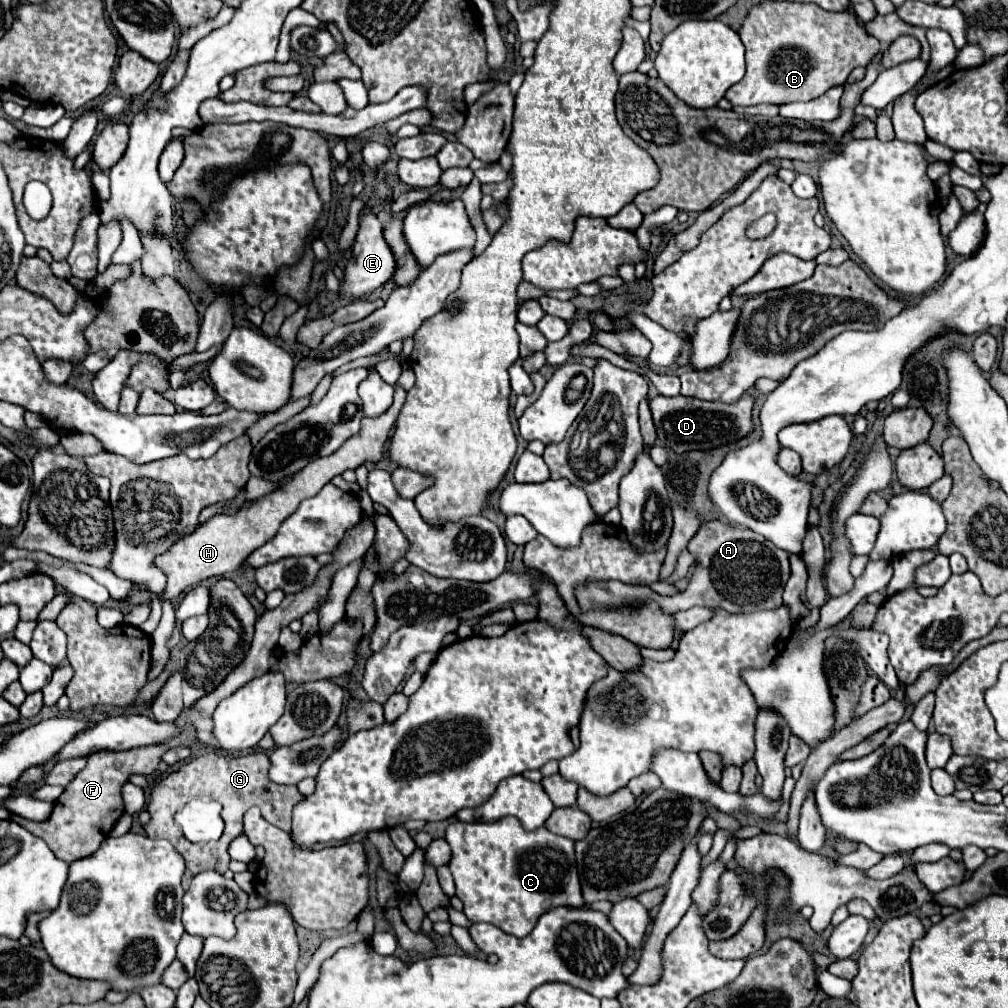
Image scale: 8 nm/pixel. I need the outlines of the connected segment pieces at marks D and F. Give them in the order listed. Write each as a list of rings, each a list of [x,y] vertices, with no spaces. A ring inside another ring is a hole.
[[[744,393],[736,403],[722,403],[722,401],[700,401],[694,397],[662,397],[650,401],[654,425],[658,431],[658,439],[676,453],[688,451],[710,451],[722,445],[736,443],[738,439],[752,433],[752,407],[754,397]]]
[[[184,713],[178,717],[176,723],[180,723],[184,727],[184,733],[180,737],[172,739],[170,743],[138,747],[138,749],[130,749],[130,751],[96,751],[96,753],[88,755],[86,767],[68,783],[68,787],[56,799],[54,809],[44,823],[28,821],[28,819],[22,819],[16,815],[12,815],[10,819],[14,823],[20,823],[22,827],[26,827],[32,835],[44,839],[48,843],[48,847],[54,851],[54,855],[66,863],[72,863],[76,859],[84,859],[84,857],[92,855],[100,847],[100,843],[110,835],[114,823],[124,813],[124,803],[122,803],[120,791],[122,791],[122,785],[128,781],[128,777],[132,773],[140,773],[140,775],[154,773],[154,769],[160,763],[160,755],[164,755],[164,751],[168,751],[168,747],[188,745],[190,739],[196,739],[196,731],[190,727]]]

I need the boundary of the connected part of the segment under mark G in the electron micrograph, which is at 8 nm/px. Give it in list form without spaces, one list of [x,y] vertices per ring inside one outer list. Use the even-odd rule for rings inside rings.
[[[214,751],[194,757],[188,763],[184,763],[178,771],[162,777],[150,793],[150,801],[146,805],[146,811],[150,813],[150,821],[144,825],[144,831],[152,839],[168,839],[178,853],[182,853],[186,861],[186,873],[182,879],[182,885],[186,887],[190,879],[202,871],[228,871],[228,845],[234,837],[242,833],[242,817],[252,807],[258,805],[264,818],[273,825],[290,833],[292,823],[292,809],[296,803],[304,799],[304,795],[298,791],[296,785],[276,785],[268,779],[268,767],[270,761],[264,753],[248,753],[248,755],[218,755]],[[188,802],[201,802],[206,806],[220,804],[222,806],[221,817],[224,821],[223,833],[212,845],[206,843],[190,843],[176,820],[176,813],[183,810]]]

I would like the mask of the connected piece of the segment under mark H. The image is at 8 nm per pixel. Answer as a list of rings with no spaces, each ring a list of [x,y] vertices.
[[[396,387],[392,407],[380,417],[374,417],[374,419],[364,417],[362,419],[362,433],[356,437],[350,437],[334,455],[314,459],[314,463],[308,463],[300,473],[294,475],[294,479],[290,479],[280,489],[266,493],[258,501],[246,503],[236,515],[210,517],[194,533],[182,537],[178,543],[174,543],[174,547],[170,547],[170,551],[166,555],[160,555],[156,559],[156,567],[162,569],[164,575],[168,577],[164,597],[174,599],[180,593],[188,591],[190,587],[196,587],[198,583],[202,583],[214,575],[224,575],[224,573],[236,571],[252,551],[256,551],[258,547],[262,547],[264,543],[268,543],[276,535],[280,523],[286,517],[290,517],[304,499],[316,495],[326,483],[330,483],[336,475],[342,475],[346,469],[354,471],[364,463],[378,463],[384,457],[386,443],[390,439],[390,431],[396,423],[400,407],[404,405],[404,399],[406,399],[406,389]]]

